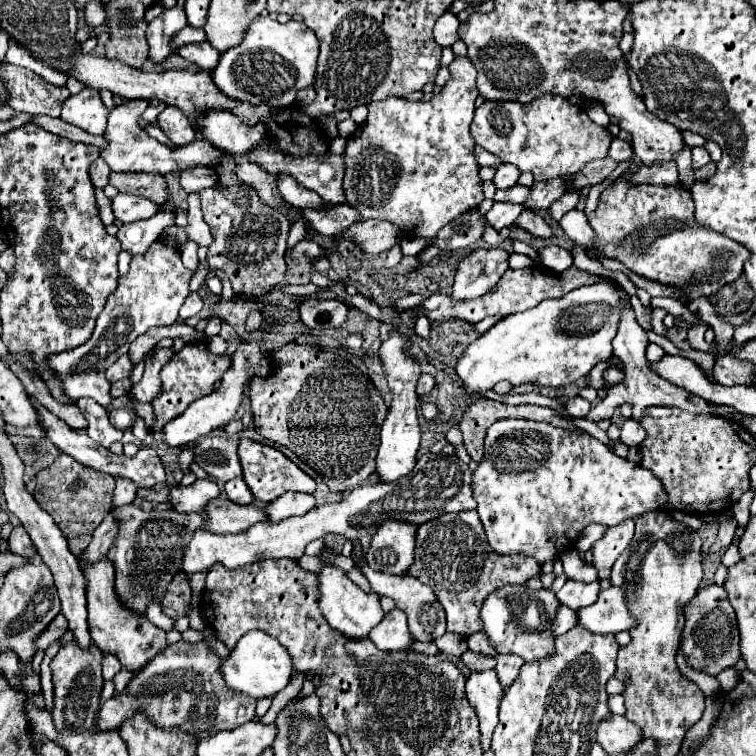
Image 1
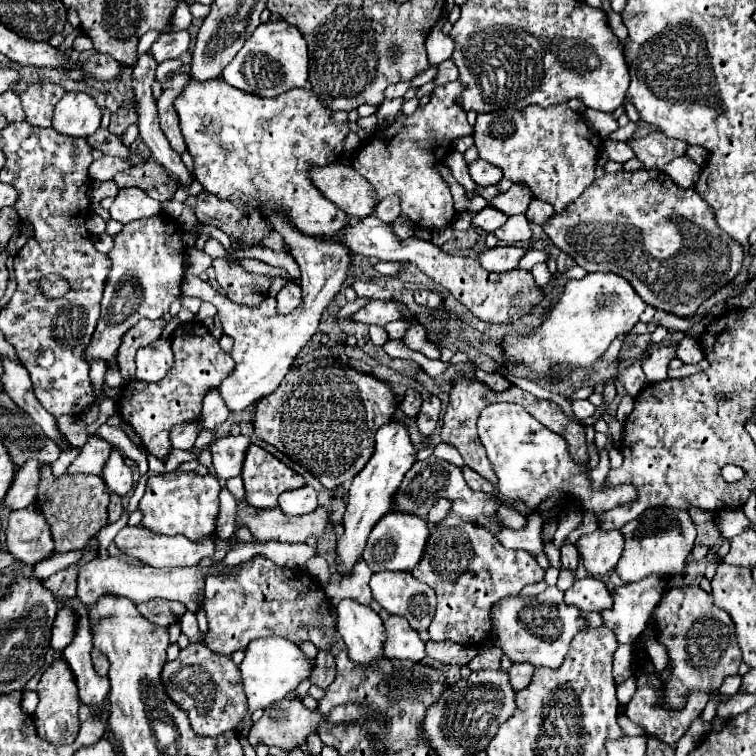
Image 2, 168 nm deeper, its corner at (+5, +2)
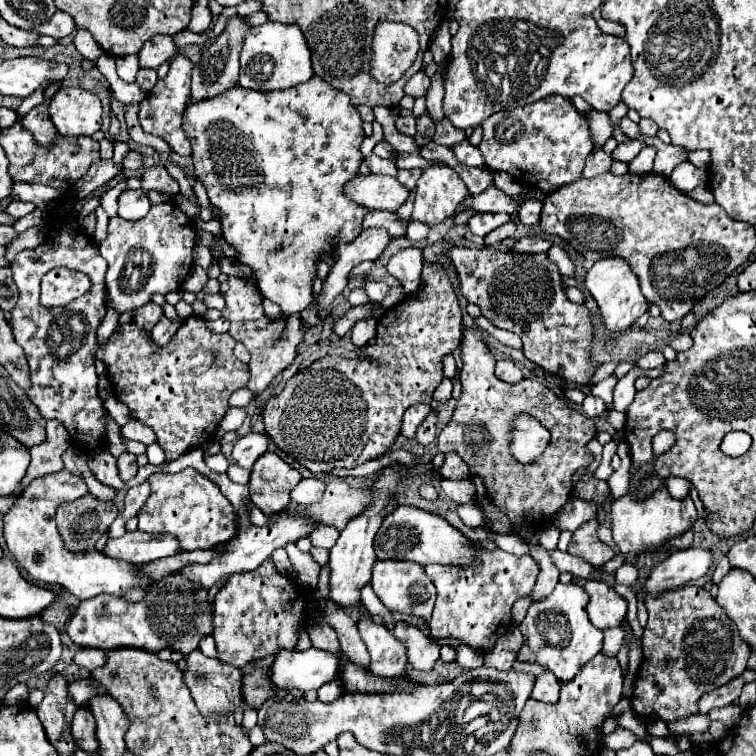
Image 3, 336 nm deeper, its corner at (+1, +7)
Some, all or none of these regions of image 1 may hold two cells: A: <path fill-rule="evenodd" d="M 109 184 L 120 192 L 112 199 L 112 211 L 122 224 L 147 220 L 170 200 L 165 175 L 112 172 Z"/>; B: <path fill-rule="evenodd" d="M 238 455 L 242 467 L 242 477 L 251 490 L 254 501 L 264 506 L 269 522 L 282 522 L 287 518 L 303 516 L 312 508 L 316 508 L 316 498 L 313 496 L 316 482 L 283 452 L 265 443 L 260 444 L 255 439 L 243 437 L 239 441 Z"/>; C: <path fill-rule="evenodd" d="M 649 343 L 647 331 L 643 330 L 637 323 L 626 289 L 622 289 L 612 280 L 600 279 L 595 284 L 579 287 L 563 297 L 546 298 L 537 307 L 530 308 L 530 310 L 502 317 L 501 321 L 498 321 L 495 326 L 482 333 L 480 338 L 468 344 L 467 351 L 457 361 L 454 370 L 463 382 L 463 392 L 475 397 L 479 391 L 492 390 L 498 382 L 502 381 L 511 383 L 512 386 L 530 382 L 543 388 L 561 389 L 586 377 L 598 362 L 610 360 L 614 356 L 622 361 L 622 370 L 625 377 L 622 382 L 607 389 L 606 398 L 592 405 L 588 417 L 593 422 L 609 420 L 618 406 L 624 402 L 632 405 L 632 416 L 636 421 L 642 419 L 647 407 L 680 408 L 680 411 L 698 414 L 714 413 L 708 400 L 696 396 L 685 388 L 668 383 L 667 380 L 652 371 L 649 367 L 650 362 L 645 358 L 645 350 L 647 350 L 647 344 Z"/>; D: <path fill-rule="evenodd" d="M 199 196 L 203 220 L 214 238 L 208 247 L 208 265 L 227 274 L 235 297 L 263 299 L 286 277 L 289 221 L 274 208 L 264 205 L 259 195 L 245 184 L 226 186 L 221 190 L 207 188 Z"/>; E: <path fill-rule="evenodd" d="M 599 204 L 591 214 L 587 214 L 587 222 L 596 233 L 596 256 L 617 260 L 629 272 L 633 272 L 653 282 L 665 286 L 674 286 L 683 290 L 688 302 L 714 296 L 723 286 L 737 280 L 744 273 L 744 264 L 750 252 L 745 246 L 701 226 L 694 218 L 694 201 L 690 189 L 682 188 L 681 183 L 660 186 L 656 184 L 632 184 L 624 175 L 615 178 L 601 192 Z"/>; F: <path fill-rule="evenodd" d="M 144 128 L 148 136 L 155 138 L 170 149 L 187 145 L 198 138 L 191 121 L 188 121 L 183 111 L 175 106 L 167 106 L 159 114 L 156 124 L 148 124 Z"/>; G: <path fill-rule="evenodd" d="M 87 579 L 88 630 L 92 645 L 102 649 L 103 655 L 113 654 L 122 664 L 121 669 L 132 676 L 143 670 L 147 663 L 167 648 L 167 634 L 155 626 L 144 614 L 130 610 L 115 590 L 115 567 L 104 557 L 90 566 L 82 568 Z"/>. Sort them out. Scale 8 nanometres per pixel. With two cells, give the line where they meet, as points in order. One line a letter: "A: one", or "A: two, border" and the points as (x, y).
A: two, border (120, 193), (144, 195), (154, 201), (159, 207)
B: two, border (312, 494), (286, 491), (264, 506)
C: two, border (628, 297), (626, 296), (623, 299), (619, 307), (618, 328), (611, 341), (613, 355)
D: one
E: one
F: two, border (156, 124), (165, 135), (176, 146)
G: one

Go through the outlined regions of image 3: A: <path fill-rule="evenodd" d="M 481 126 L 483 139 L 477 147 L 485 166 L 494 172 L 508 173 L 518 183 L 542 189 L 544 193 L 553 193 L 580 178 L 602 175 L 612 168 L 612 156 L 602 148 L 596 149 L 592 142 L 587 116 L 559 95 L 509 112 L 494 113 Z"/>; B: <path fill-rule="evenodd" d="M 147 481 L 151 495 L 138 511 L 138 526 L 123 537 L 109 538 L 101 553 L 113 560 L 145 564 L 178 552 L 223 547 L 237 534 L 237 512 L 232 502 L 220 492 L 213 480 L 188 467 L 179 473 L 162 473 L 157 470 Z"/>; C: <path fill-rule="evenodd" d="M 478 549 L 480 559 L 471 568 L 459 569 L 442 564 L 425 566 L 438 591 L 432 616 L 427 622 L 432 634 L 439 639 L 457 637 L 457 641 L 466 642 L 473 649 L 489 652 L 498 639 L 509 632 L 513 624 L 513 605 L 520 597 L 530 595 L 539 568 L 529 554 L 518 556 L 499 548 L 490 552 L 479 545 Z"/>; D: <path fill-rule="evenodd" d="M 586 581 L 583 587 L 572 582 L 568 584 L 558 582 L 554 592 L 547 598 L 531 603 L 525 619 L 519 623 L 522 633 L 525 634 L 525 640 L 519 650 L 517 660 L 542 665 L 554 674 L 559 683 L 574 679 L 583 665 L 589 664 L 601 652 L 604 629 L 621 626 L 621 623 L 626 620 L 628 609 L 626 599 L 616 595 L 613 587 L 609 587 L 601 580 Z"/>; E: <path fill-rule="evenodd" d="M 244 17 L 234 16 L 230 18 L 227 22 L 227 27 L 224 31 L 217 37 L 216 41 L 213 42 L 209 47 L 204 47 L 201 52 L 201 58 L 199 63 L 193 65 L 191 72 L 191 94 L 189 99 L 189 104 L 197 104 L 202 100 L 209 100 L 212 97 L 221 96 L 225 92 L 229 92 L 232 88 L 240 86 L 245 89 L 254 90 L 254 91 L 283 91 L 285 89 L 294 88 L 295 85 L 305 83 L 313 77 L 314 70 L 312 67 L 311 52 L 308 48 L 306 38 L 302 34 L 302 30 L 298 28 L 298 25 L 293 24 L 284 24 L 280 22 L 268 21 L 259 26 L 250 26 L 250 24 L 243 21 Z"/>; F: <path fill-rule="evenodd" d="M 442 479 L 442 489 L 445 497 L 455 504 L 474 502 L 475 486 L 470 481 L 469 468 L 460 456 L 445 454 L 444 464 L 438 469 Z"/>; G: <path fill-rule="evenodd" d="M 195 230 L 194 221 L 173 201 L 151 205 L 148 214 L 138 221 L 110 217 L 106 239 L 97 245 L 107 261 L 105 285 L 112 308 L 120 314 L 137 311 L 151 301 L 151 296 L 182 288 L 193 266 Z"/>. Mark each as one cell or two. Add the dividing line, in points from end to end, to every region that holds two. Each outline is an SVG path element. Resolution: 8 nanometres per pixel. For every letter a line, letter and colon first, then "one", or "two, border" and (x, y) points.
A: two, border (595, 148), (585, 158), (581, 173), (583, 177)
B: two, border (137, 530), (155, 535), (169, 533), (176, 539), (179, 551)
C: one
D: two, border (583, 587), (588, 597), (585, 606), (586, 616), (601, 632)
E: two, border (250, 26), (242, 38), (238, 53), (238, 85)
F: two, border (469, 478), (455, 479), (442, 479)
G: one

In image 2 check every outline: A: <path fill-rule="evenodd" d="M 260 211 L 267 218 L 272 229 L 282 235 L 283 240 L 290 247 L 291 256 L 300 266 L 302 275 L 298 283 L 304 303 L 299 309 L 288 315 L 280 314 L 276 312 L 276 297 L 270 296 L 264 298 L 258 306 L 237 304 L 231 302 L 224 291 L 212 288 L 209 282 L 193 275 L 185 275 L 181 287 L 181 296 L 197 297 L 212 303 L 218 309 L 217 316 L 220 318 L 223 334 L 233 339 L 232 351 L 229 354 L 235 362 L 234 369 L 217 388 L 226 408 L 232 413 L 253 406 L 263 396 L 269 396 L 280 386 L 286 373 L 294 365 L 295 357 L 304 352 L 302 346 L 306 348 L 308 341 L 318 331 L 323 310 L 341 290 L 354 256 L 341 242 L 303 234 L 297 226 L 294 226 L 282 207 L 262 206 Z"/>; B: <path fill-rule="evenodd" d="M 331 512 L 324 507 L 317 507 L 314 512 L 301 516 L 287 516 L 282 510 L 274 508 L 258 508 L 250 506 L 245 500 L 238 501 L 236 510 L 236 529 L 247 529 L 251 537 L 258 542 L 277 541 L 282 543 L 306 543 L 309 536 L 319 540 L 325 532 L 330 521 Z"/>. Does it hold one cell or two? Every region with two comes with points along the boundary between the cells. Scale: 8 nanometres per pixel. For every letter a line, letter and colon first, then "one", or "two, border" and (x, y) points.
A: one
B: one

